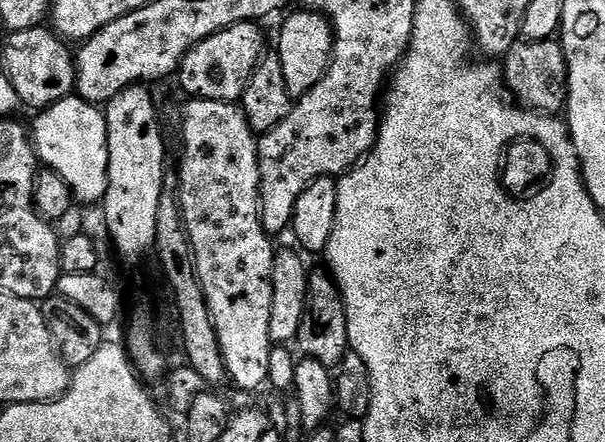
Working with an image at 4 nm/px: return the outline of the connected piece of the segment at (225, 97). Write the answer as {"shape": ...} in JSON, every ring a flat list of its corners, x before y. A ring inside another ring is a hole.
{"shape":[[240,21,203,39,187,51,181,61,179,78,181,77,181,85,189,92,190,98,240,102,251,75,267,52,265,33,259,26,257,21]]}

